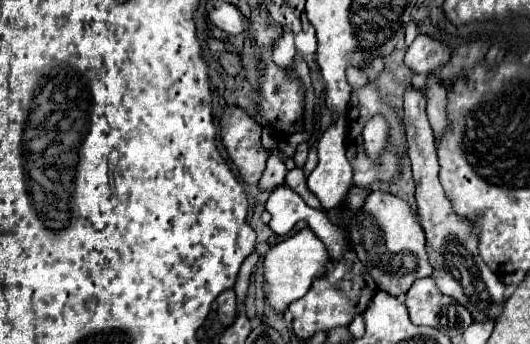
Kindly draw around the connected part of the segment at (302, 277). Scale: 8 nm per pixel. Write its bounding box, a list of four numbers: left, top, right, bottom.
[264,227,328,313]

